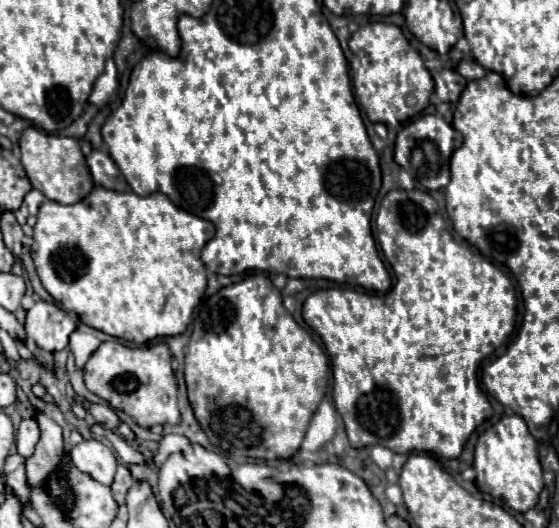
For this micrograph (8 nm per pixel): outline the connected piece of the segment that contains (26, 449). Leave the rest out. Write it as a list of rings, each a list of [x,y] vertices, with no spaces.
[[[24,418],[18,426],[18,434],[16,434],[16,446],[18,446],[18,454],[28,458],[34,452],[34,446],[40,440],[40,428],[36,424],[34,418]]]

